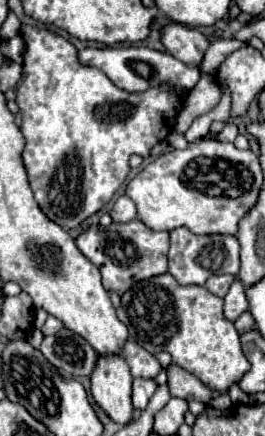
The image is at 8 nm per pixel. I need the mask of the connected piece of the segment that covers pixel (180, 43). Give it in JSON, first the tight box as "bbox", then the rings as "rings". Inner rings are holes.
{"bbox":[162,23,210,69],"rings":[[[172,23],[162,31],[162,45],[172,57],[182,61],[184,65],[200,69],[210,41],[206,39],[206,35],[202,35],[196,29],[184,27],[180,23]]]}

